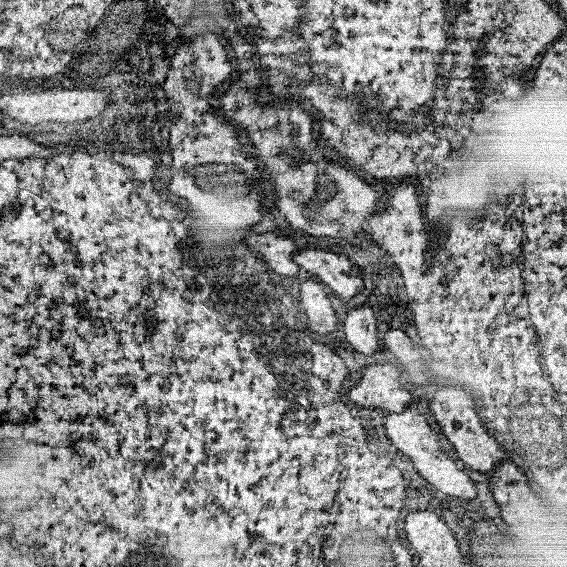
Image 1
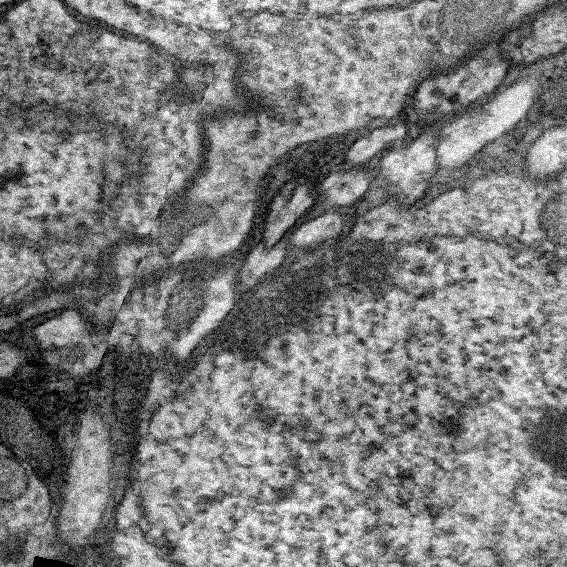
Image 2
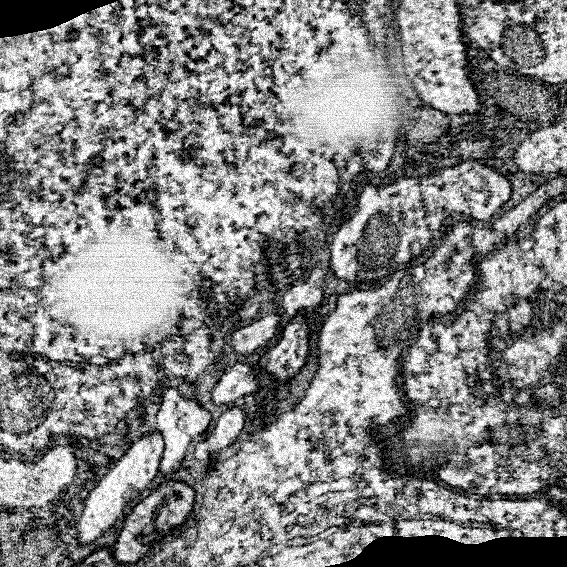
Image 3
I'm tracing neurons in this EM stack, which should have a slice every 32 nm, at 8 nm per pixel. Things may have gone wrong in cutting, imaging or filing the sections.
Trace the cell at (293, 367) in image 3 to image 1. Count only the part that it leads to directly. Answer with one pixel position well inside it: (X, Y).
(339, 274)

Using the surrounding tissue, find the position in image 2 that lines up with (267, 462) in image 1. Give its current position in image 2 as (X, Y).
(453, 311)

